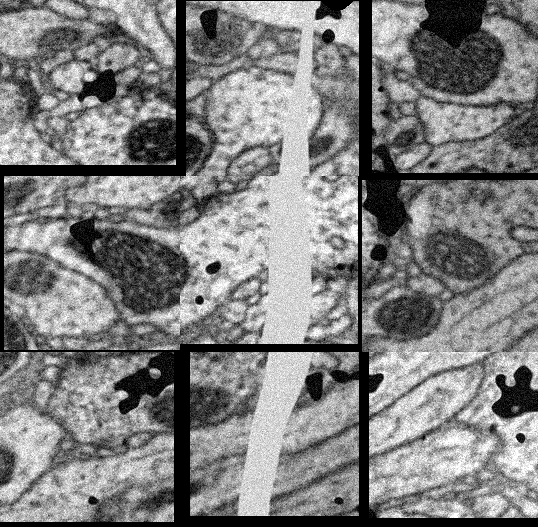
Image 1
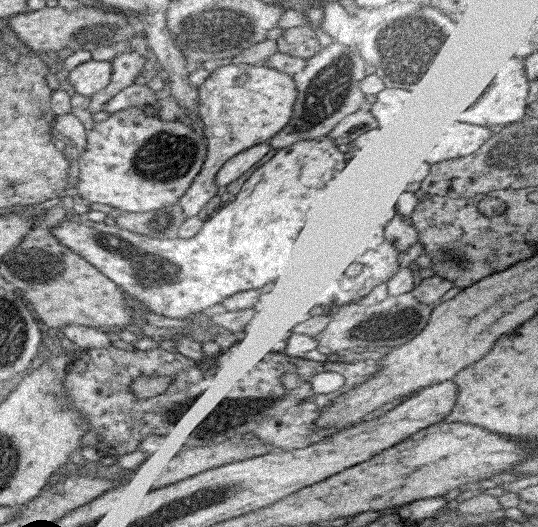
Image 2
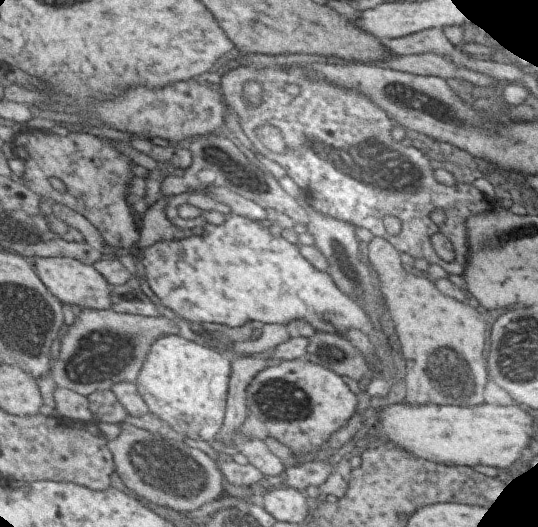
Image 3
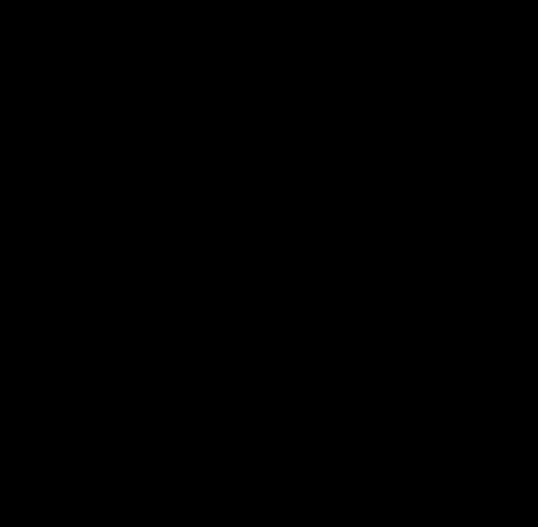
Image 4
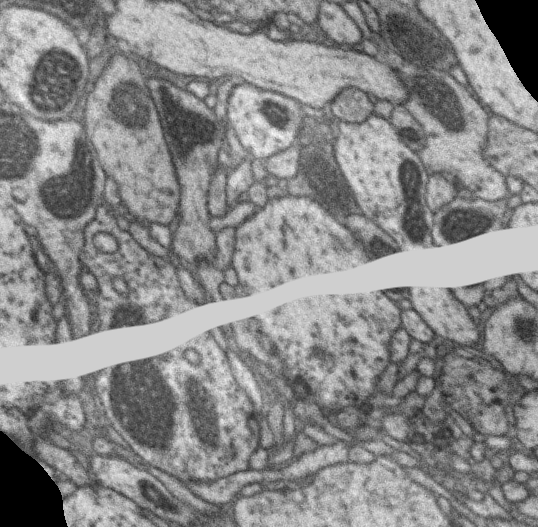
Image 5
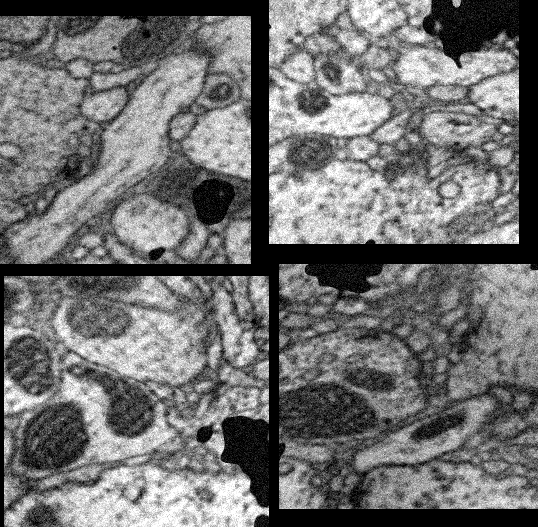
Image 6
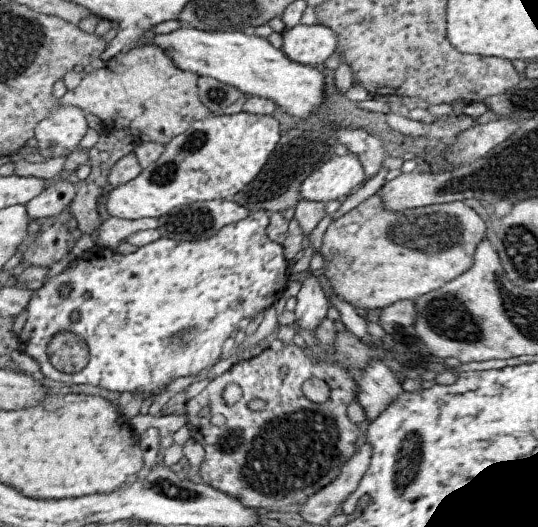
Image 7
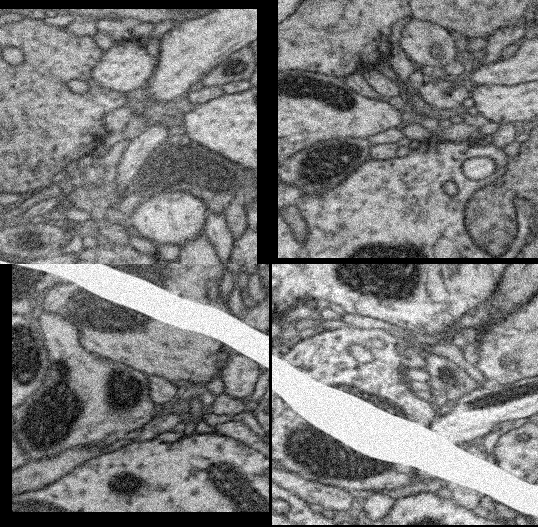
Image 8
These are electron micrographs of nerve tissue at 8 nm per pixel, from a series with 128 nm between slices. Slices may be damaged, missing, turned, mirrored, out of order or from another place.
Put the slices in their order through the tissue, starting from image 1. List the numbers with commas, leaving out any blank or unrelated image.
1, 2, 3, 5, 6, 7, 8

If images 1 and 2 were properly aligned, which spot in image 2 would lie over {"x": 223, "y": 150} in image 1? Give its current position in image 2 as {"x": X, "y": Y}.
{"x": 220, "y": 147}

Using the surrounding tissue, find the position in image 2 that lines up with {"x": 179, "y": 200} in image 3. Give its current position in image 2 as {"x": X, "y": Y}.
{"x": 403, "y": 270}

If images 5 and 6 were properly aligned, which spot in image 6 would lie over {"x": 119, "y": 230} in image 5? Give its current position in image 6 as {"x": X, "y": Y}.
{"x": 184, "y": 397}

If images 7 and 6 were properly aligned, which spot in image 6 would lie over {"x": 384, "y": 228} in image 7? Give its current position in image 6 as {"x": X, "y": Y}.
{"x": 145, "y": 312}

